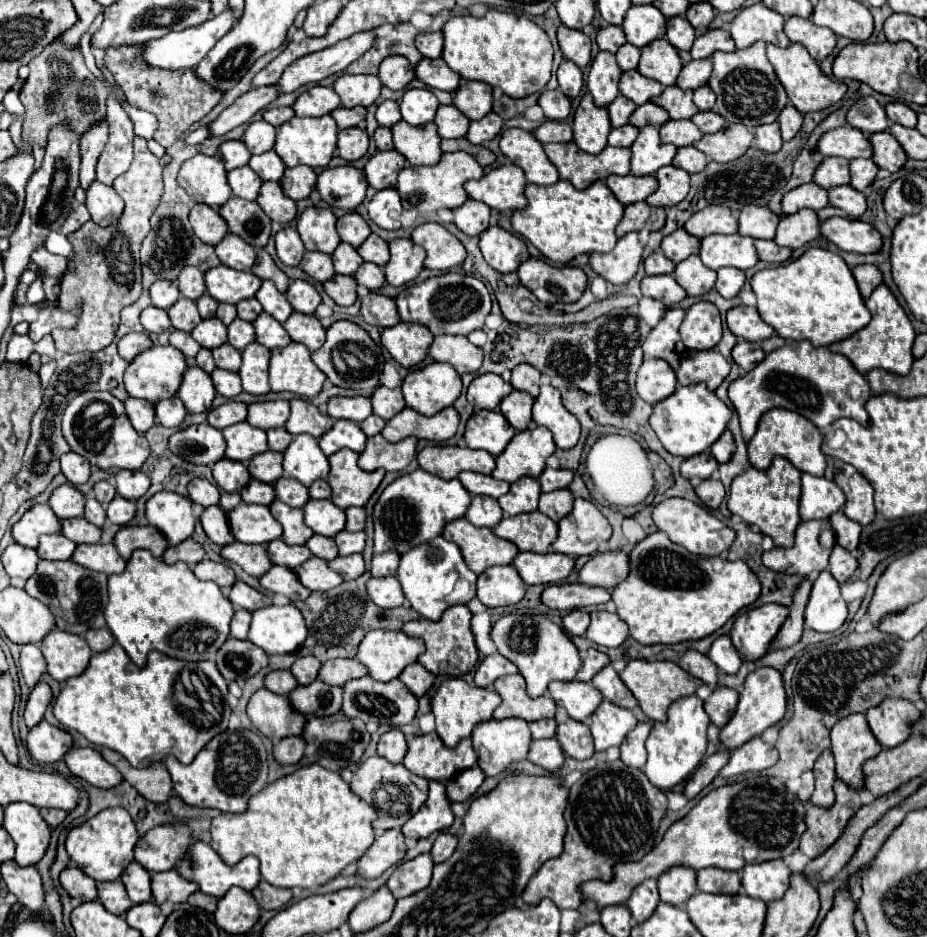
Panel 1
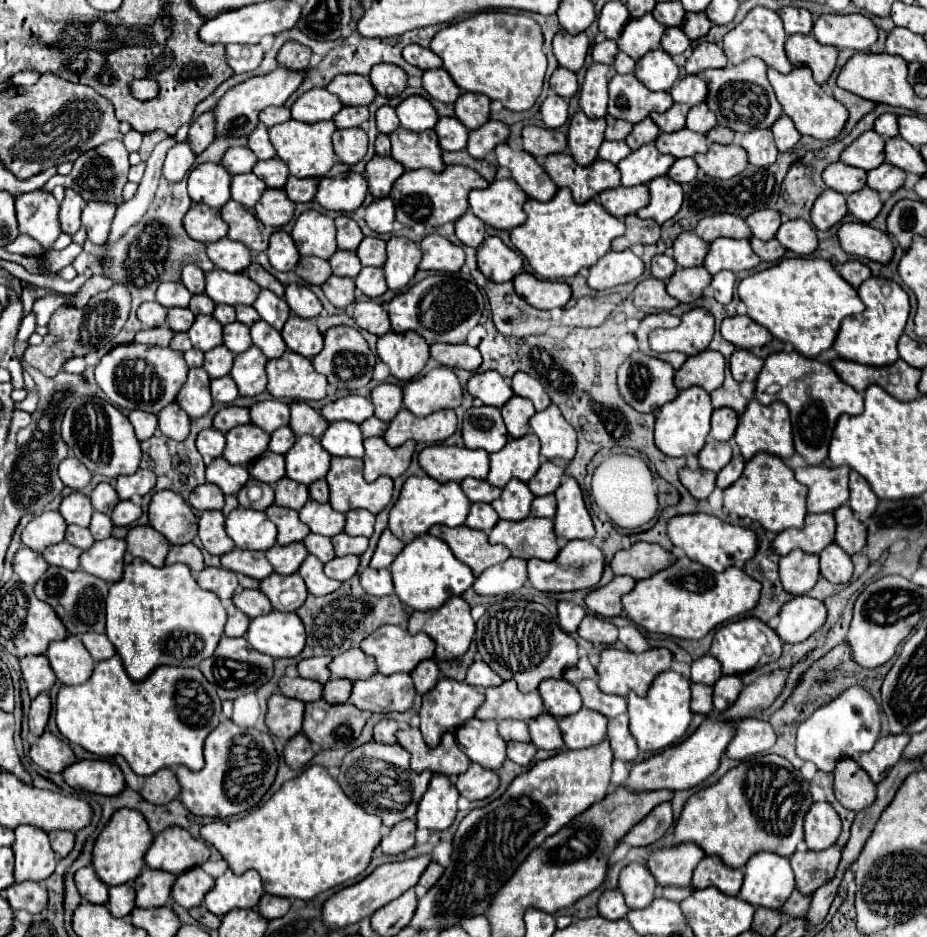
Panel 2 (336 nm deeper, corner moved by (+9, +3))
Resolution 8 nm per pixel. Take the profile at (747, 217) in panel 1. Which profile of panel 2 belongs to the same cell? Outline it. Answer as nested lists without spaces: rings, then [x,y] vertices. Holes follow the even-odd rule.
[[[760,209],[756,213],[752,213],[746,223],[750,225],[754,237],[766,241],[766,239],[772,239],[780,227],[780,213],[776,209]]]

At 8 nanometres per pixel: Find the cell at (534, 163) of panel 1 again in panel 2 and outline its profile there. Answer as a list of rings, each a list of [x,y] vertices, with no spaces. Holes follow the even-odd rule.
[[[498,145],[498,149],[494,151],[498,165],[510,169],[512,179],[530,199],[550,201],[556,195],[558,187],[552,183],[548,173],[538,165],[538,161],[530,153],[514,151],[508,145]]]

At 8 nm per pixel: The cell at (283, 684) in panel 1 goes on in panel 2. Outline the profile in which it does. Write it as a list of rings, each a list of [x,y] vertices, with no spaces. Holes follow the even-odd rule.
[[[282,677],[280,679],[280,693],[304,703],[312,703],[322,699],[322,689],[324,685],[318,681],[310,681],[310,679],[302,679],[302,677]]]

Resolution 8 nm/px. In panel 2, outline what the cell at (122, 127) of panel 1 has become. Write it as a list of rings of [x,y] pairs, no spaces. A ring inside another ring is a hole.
[[[108,141],[96,149],[90,149],[86,153],[82,153],[76,161],[74,161],[74,169],[70,175],[54,175],[44,189],[52,191],[56,185],[64,185],[74,189],[76,193],[82,195],[84,201],[110,201],[114,205],[118,205],[122,201],[122,189],[128,181],[128,151],[124,147],[122,141]]]

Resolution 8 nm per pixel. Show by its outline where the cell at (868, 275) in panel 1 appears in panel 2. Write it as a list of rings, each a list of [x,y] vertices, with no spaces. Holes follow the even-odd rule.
[[[852,259],[852,261],[846,261],[846,263],[840,267],[840,275],[842,275],[852,287],[858,289],[872,273],[870,273],[870,269],[868,269],[864,263]]]

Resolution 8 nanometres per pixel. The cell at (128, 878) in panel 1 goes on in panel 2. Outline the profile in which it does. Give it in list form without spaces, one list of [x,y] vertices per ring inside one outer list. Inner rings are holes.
[[[146,867],[142,871],[142,877],[138,877],[138,881],[134,881],[136,907],[154,909],[154,907],[166,905],[170,899],[170,889],[172,889],[174,881],[176,881],[176,875]]]

